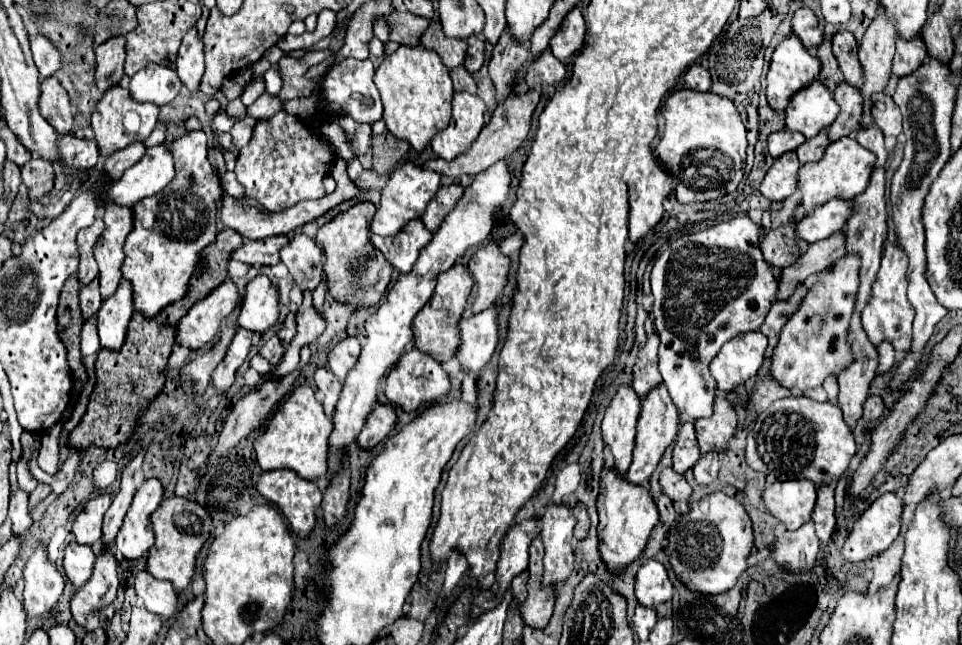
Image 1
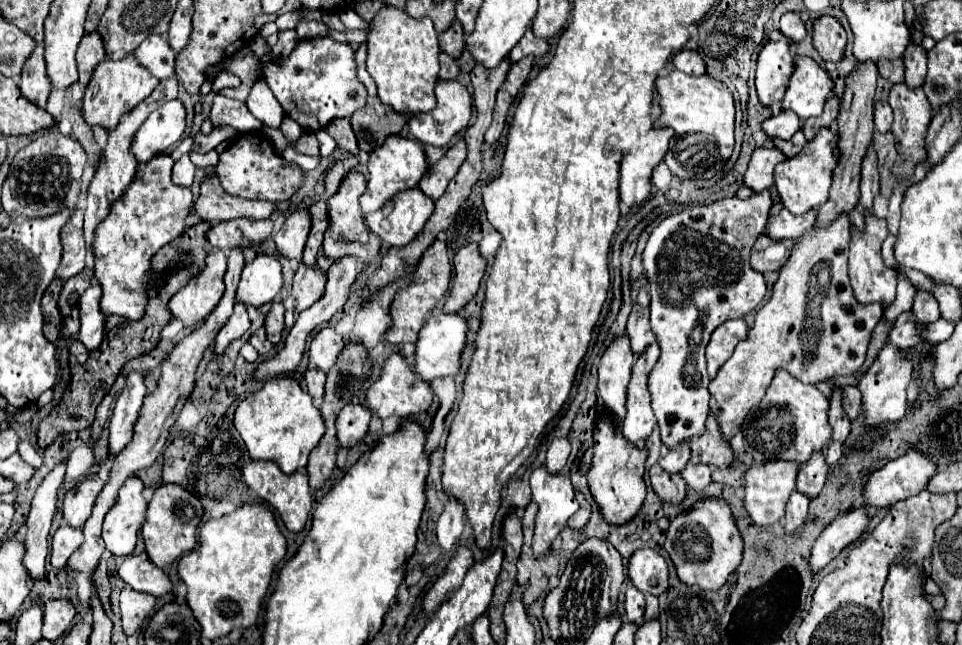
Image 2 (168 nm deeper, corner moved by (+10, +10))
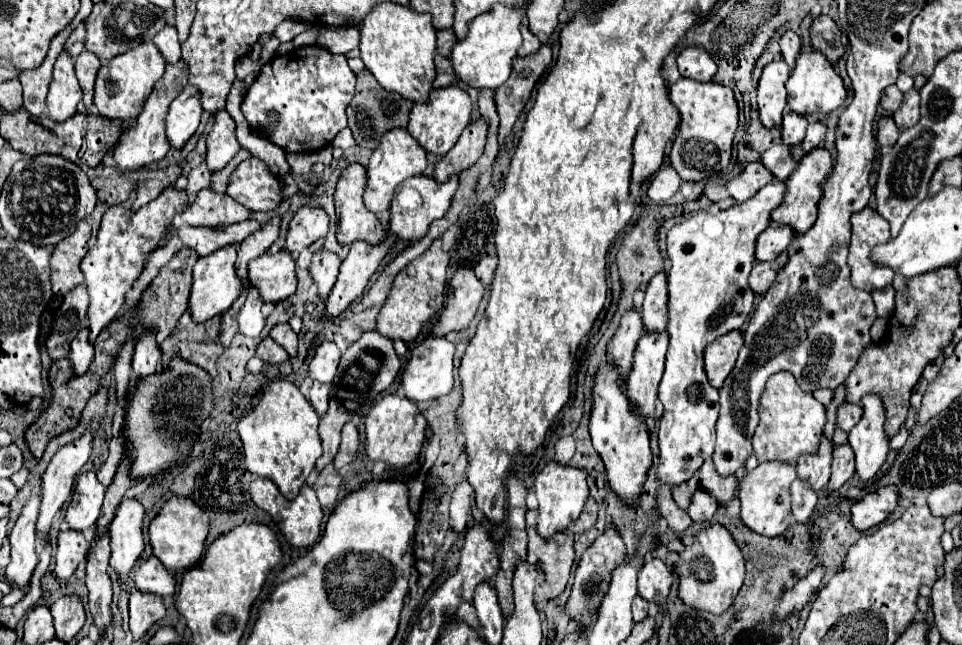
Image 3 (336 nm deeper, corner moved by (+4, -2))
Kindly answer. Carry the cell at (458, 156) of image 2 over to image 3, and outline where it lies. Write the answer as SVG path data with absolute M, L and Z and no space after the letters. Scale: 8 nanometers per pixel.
M478 118L470 122L454 148L442 156L434 168L434 180L436 182L446 182L450 174L460 174L464 168L470 168L484 152L486 146L486 132L488 132L488 120Z

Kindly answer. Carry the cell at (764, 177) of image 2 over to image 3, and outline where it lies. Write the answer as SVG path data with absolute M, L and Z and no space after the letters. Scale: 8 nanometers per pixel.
M752 162L736 178L726 182L726 190L728 190L730 198L734 198L736 202L746 202L764 184L770 184L770 182L774 182L774 176L762 164Z

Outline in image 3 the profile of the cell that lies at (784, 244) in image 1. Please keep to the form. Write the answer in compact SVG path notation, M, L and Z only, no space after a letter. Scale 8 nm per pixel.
M782 252L782 254L780 254L776 260L772 260L772 262L756 262L754 268L752 268L752 272L750 272L750 278L748 278L750 288L752 288L756 294L764 294L764 292L772 286L772 282L774 282L774 278L776 278L778 270L786 264L786 260L788 260L788 254Z

